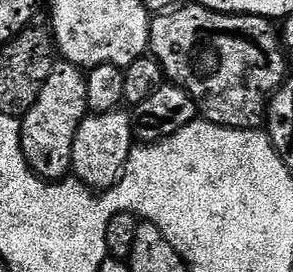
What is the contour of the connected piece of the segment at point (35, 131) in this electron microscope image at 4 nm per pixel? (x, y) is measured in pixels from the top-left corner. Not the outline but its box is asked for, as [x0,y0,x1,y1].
[20,59,90,181]

